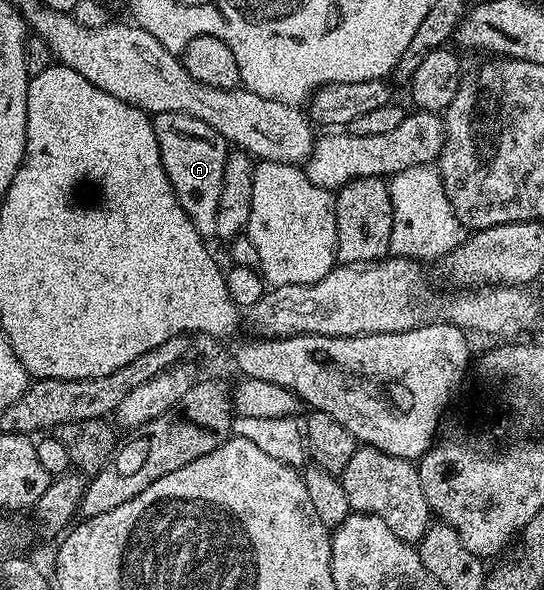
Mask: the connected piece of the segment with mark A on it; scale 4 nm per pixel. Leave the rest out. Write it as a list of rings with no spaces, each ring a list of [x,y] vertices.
[[[158,113],[152,117],[152,126],[158,139],[162,163],[182,211],[190,215],[190,223],[206,239],[216,237],[218,223],[218,195],[222,195],[222,171],[226,171],[229,142],[214,127],[185,113]]]

